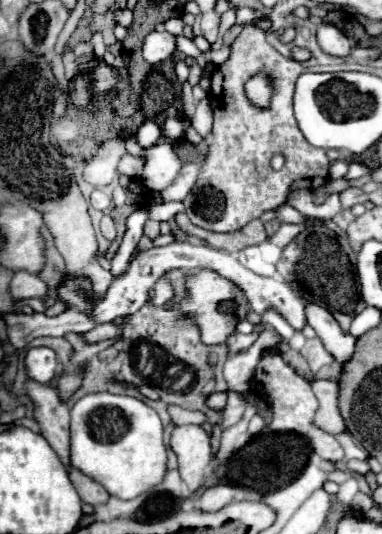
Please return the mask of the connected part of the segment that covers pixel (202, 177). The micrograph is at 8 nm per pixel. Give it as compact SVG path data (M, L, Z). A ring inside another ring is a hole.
M244 27L232 43L230 57L212 73L210 103L216 109L216 131L194 189L184 199L184 213L190 221L208 231L238 231L266 211L286 203L292 189L318 189L328 179L328 157L324 149L308 145L300 133L294 113L292 95L298 75L306 69L280 55L258 27ZM256 73L266 73L272 85L270 107L260 109L244 93L244 85ZM274 153L286 157L278 177L270 177L270 159Z

